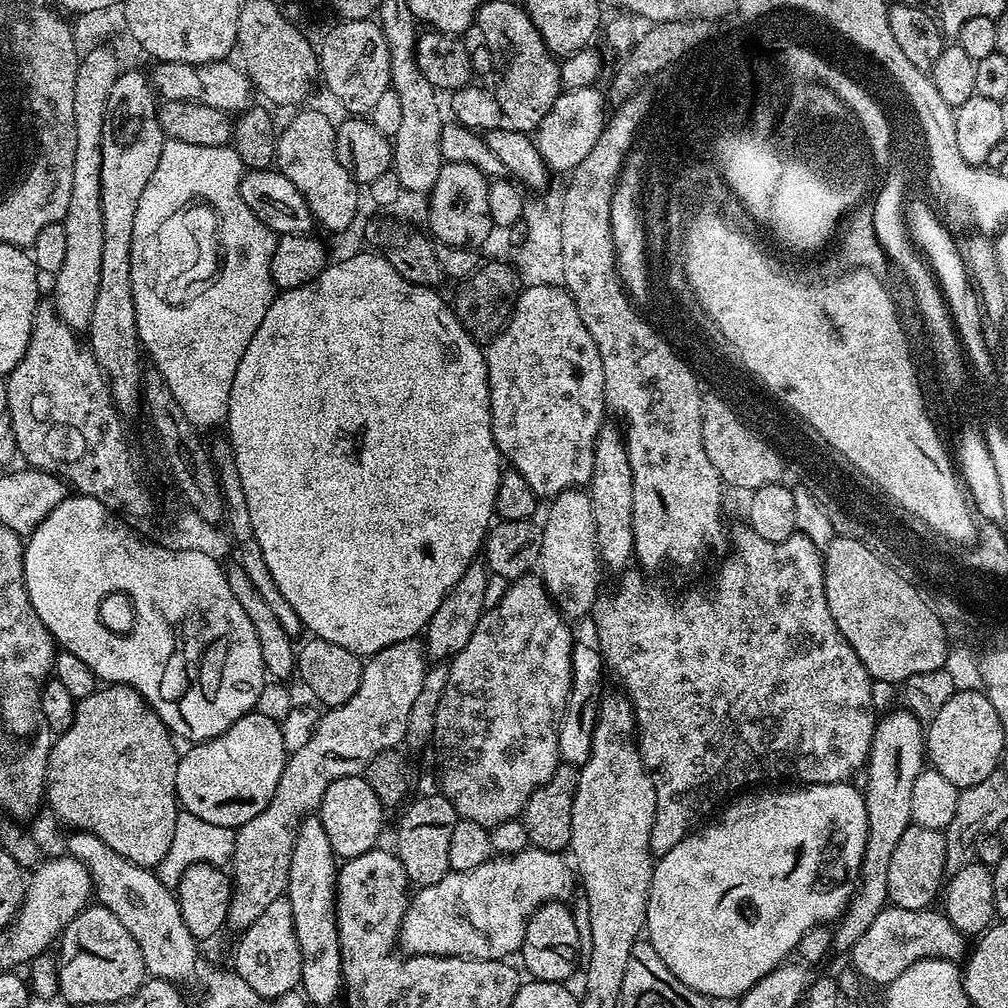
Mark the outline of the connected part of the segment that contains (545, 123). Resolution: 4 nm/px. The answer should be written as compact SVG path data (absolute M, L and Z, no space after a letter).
M593 86L591 88L583 88L582 90L561 91L560 97L554 102L554 106L548 111L546 118L542 118L540 127L536 129L534 133L536 145L553 173L571 173L572 169L578 166L578 162L582 162L582 158L586 158L586 154L590 154L590 150L594 150L594 146L598 142L598 138L602 134L606 123L606 112L604 114L604 100L606 104L606 96L605 93L603 96L598 89L599 87Z

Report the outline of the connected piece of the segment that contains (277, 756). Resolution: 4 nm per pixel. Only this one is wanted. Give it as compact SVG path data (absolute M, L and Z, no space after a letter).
M255 710L247 712L222 734L212 740L193 743L178 762L176 799L183 811L214 822L214 826L238 829L254 814L266 810L266 802L274 798L278 778L286 766L290 752L284 749L284 732L274 718Z

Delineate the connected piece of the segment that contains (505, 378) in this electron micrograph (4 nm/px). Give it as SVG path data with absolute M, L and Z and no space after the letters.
M530 285L520 293L514 306L512 316L506 326L492 339L486 348L488 361L488 389L490 390L490 410L492 411L492 429L494 442L498 446L501 457L526 478L530 490L534 490L537 498L551 498L562 494L567 488L583 489L590 482L590 474L594 470L594 446L601 428L606 422L606 401L604 399L604 375L602 374L602 358L598 354L598 346L594 338L590 338L590 330L582 323L582 314L578 314L578 306L574 306L574 298L567 288L558 285Z

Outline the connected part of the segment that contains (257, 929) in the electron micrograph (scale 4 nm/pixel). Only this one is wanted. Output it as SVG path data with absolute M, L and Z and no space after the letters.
M281 898L270 902L258 918L254 918L245 932L239 933L236 944L236 965L234 971L237 976L258 994L267 1000L276 1000L285 996L287 992L294 992L300 988L300 971L302 962L298 954L298 938L294 934L294 914L290 914L290 902Z

